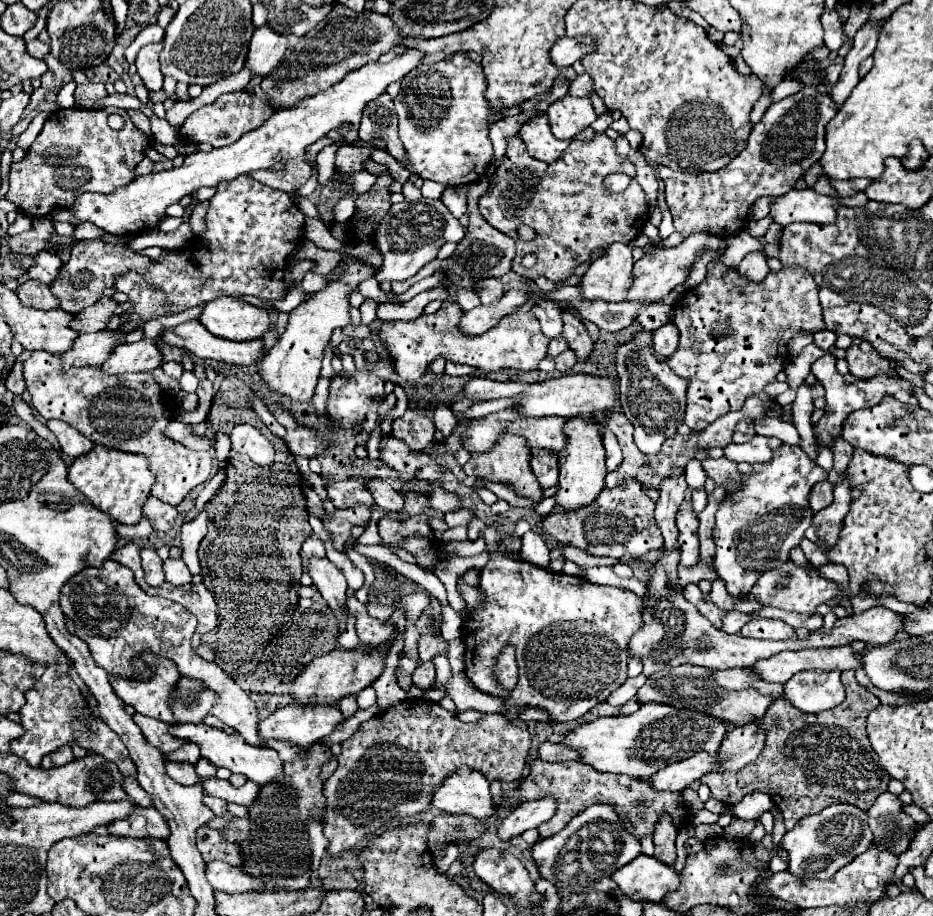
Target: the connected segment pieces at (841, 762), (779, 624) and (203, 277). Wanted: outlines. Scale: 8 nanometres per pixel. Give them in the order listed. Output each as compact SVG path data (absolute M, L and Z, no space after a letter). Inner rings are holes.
M846 670L842 672L842 684L846 688L846 700L842 704L838 704L832 710L824 710L820 714L804 714L798 708L794 708L792 704L788 704L788 700L774 700L766 714L762 716L762 720L758 720L758 726L764 728L766 732L766 746L770 748L770 754L764 752L760 754L752 764L744 766L738 772L726 772L726 774L704 774L700 778L700 782L708 784L712 798L724 802L724 804L736 804L744 794L750 792L768 792L768 794L778 794L782 798L772 798L778 808L784 814L784 826L786 830L792 830L800 818L810 816L820 812L822 808L834 804L834 802L850 802L856 804L858 808L862 808L864 812L870 810L870 806L874 804L874 800L888 788L888 780L890 774L880 766L876 752L872 750L870 742L868 742L868 734L866 734L866 716L880 706L880 700L868 692L862 684L856 682L854 670Z
M750 620L742 630L746 638L760 638L760 640L794 640L796 630L782 620Z
M248 174L220 182L216 194L210 198L202 248L194 250L194 254L164 250L162 256L152 262L148 276L126 272L116 280L114 286L128 294L134 304L134 314L122 328L136 328L140 322L168 312L182 312L224 294L252 294L266 300L286 296L284 278L289 266L286 260L298 248L302 228L304 214L288 192L260 184ZM166 304L172 304L172 308L166 308Z

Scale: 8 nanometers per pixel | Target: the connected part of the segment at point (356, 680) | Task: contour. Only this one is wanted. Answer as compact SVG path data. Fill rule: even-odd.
M390 640L378 646L358 646L358 648L334 648L332 652L314 658L304 672L290 686L290 694L300 704L336 704L348 694L358 694L384 672L384 662L390 652Z

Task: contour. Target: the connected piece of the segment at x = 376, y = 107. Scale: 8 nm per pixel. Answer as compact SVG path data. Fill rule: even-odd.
M388 94L366 104L358 134L360 134L360 140L374 140L374 138L386 140L386 144L390 144L388 152L396 160L406 162L406 152L398 138L398 116L396 116L392 98Z

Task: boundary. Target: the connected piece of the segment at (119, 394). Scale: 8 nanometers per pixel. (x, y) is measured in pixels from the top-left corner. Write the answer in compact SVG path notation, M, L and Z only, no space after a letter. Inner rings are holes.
M38 350L24 362L24 378L32 394L32 406L44 420L64 420L94 444L144 454L156 476L152 494L168 504L180 504L192 488L210 480L214 456L188 450L164 434L174 418L174 406L166 402L166 390L154 380L152 372L110 376L102 366L78 366L64 372L60 362L60 354Z

